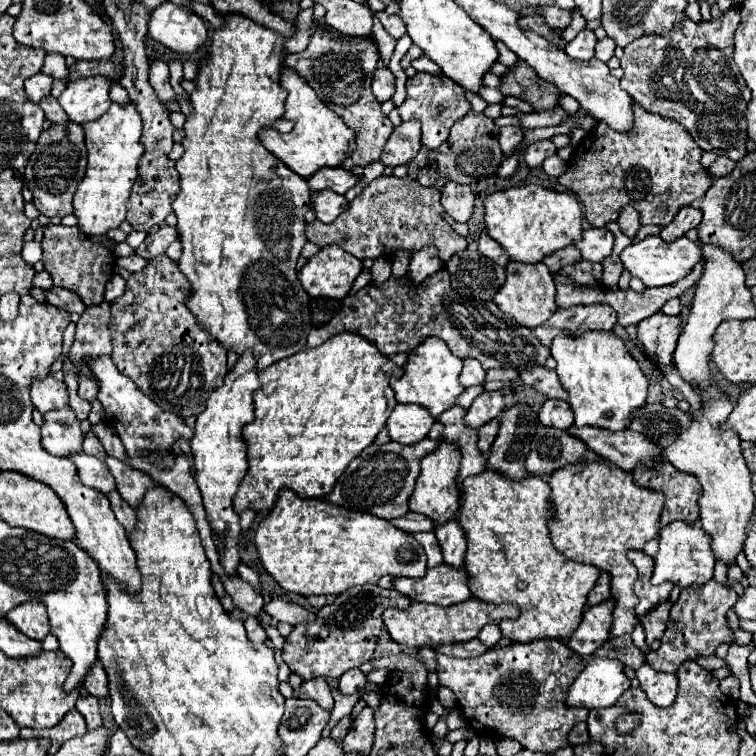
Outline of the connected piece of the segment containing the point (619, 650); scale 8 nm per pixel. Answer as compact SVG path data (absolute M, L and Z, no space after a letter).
M621 636L617 640L607 640L597 652L595 656L605 656L605 658L615 658L619 662L623 662L625 666L633 666L633 668L639 668L645 664L645 658L643 654L635 648L631 636Z

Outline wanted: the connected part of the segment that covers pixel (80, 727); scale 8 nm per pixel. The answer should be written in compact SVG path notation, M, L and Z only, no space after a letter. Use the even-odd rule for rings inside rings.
M69 710L69 712L65 714L65 718L59 722L57 728L61 728L61 730L59 730L59 738L53 740L51 754L55 754L55 748L57 748L55 744L65 742L65 740L69 740L69 738L73 738L73 736L77 736L77 734L85 734L85 732L87 732L87 728L85 728L85 718L83 718L77 710Z

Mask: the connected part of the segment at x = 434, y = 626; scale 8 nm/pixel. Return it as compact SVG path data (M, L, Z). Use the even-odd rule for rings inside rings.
M471 598L471 600L453 604L447 608L425 604L425 602L413 602L405 610L387 608L383 612L383 622L385 622L389 636L395 642L405 644L409 648L435 648L441 644L467 642L467 640L473 640L485 624L489 624L489 622L499 624L503 618L519 618L519 606L507 604L507 602L505 604L489 604L489 602Z

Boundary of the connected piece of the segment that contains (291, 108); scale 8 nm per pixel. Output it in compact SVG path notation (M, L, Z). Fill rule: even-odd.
M283 68L281 86L289 92L287 102L285 102L285 118L293 120L295 128L289 134L279 134L271 128L263 128L261 130L263 146L275 158L279 158L289 170L293 170L295 174L299 174L305 180L309 180L311 174L315 174L321 168L343 166L343 162L349 158L349 152L353 152L353 148L355 148L355 132L349 126L345 126L343 118L337 116L335 112L331 112L315 96L313 88L309 88L309 84L305 84L305 80L301 80L301 76L297 76L297 72L291 72L291 68Z

